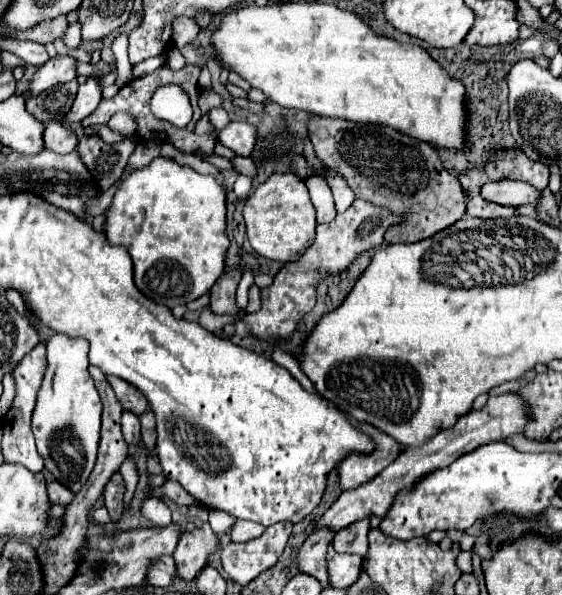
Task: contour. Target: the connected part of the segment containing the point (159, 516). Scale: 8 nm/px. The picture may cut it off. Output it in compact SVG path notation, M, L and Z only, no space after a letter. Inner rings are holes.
M159 497L145 499L145 501L141 503L141 513L143 513L149 521L153 521L155 525L159 525L159 527L171 523L171 511L169 511L169 507L165 505L165 501L159 499Z

